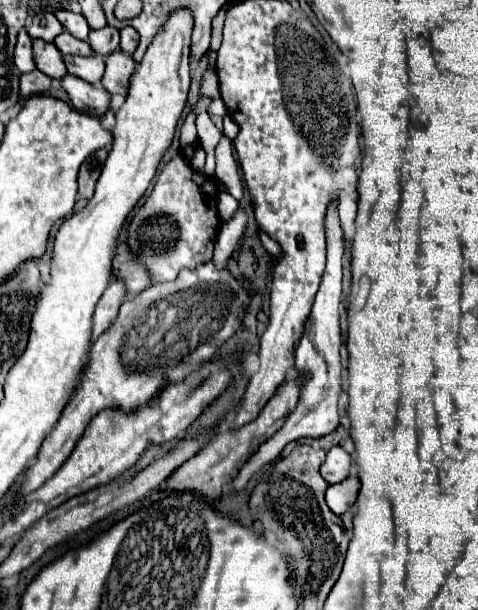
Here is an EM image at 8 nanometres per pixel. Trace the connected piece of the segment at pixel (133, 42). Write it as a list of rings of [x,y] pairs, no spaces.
[[[123,28],[121,30],[121,42],[119,42],[119,48],[123,50],[123,52],[127,52],[127,54],[133,54],[135,52],[135,48],[137,48],[137,44],[139,44],[139,34],[135,32],[135,28]]]

